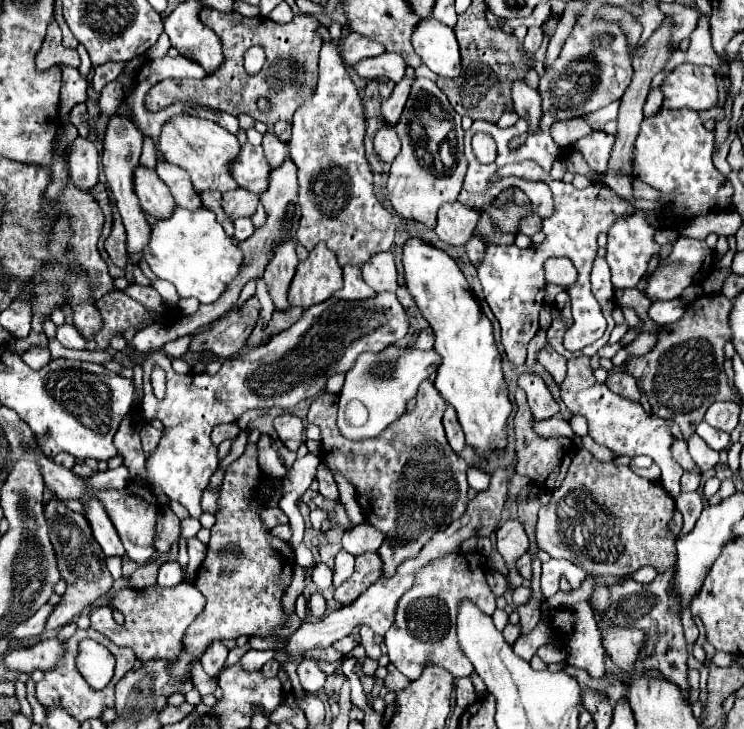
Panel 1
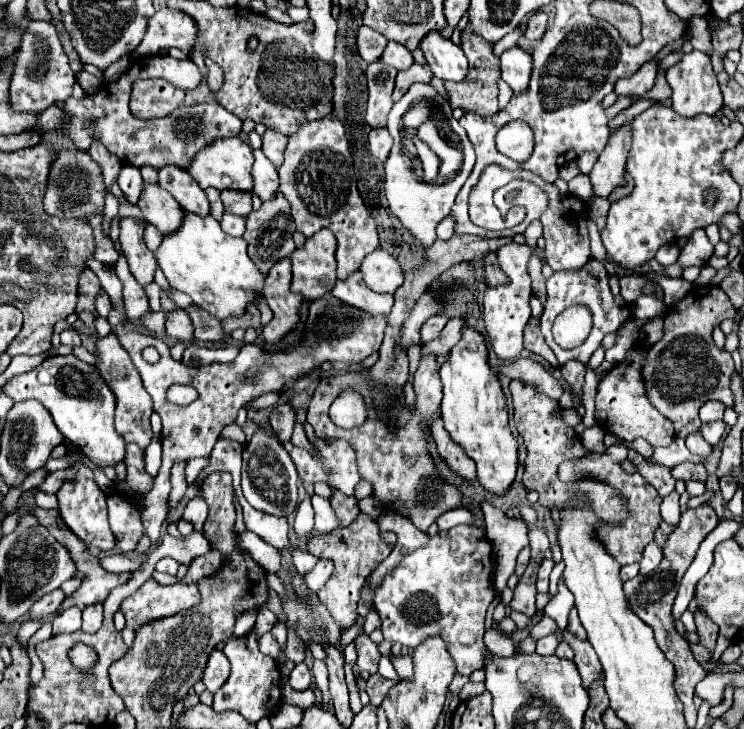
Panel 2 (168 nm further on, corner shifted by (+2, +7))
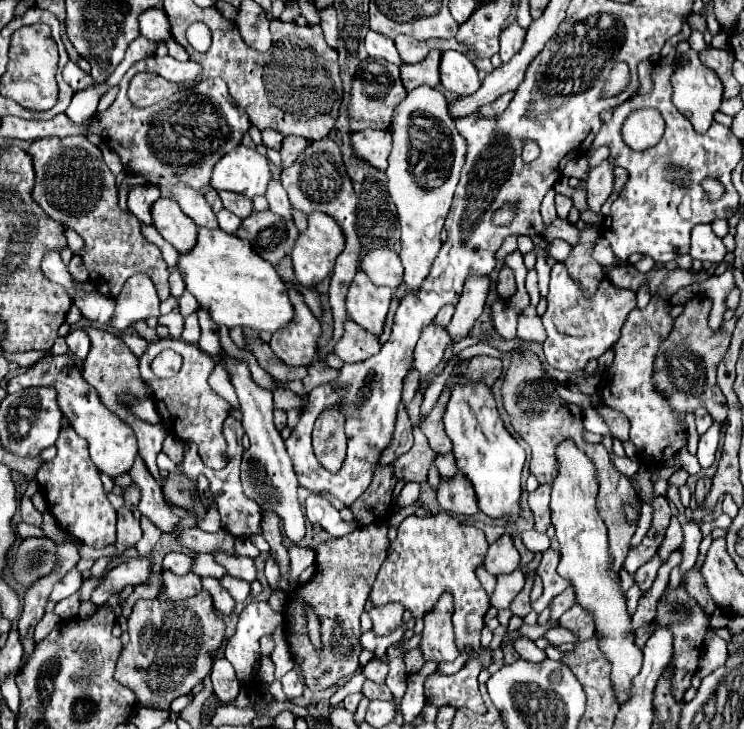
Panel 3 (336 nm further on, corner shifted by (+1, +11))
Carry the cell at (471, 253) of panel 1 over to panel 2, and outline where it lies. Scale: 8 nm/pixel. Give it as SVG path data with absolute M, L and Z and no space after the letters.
M493 254L493 258L491 258L491 256L487 256L487 258L485 258L483 272L485 272L485 282L487 282L487 284L493 284L493 282L505 284L505 280L507 280L507 276L501 272L501 268L499 268L499 264L497 264L495 254Z

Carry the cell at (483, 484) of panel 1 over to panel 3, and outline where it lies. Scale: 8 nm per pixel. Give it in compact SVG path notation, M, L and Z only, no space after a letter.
M528 530L528 534L522 534L522 540L524 540L524 546L534 554L550 548L550 538L546 534L536 532L536 530Z

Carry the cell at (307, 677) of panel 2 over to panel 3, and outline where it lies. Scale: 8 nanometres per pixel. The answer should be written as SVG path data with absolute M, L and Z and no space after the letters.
M294 668L294 670L290 670L286 676L282 676L280 682L282 682L282 690L284 690L284 694L288 696L288 700L294 700L294 698L302 696L304 684L302 684L302 678L298 676L298 668Z

